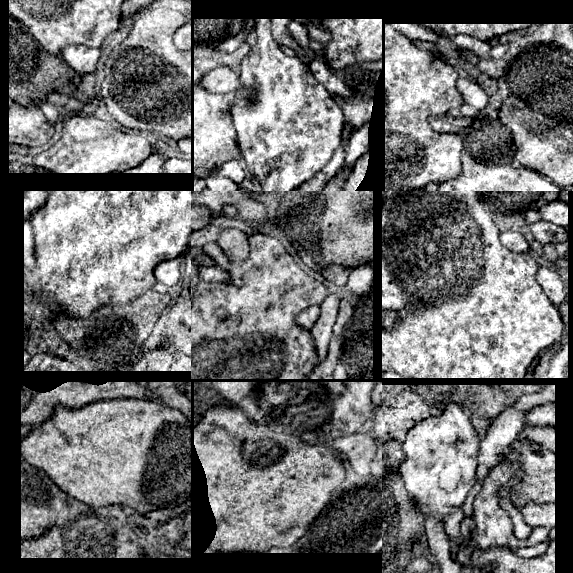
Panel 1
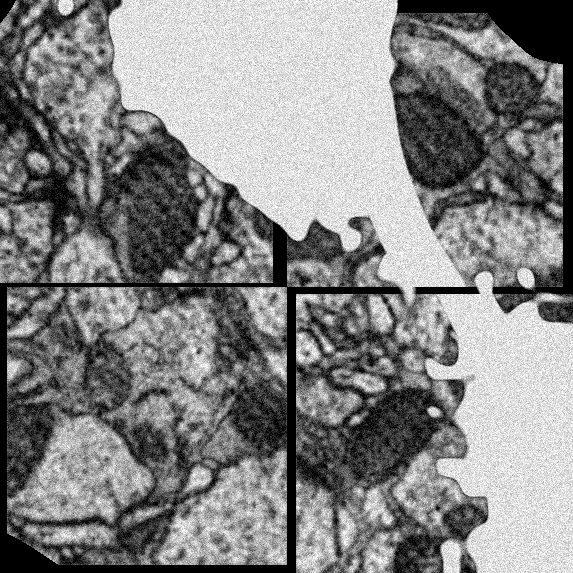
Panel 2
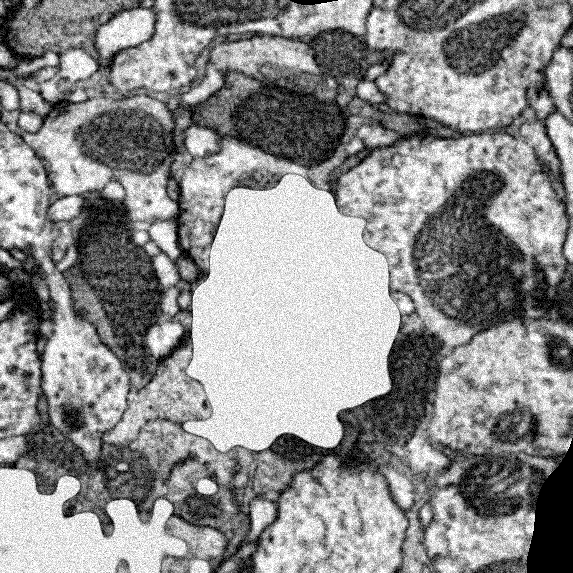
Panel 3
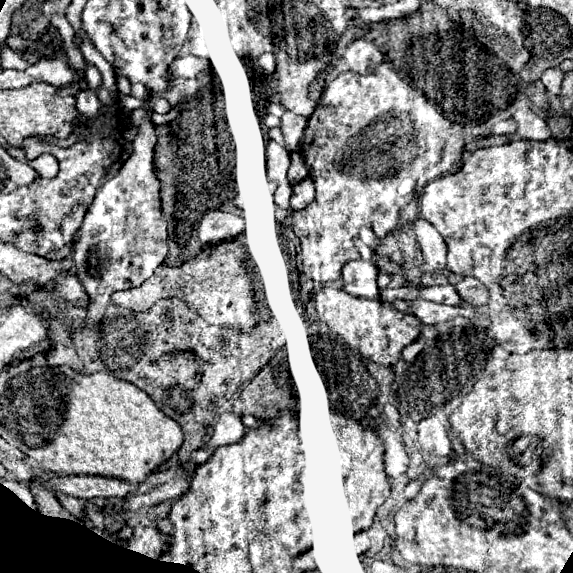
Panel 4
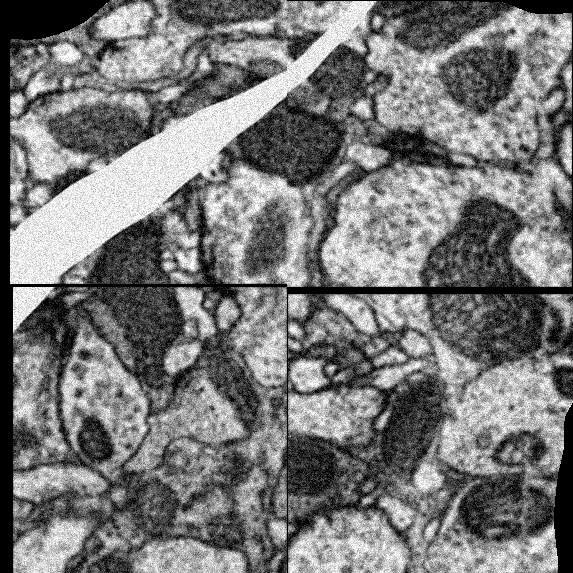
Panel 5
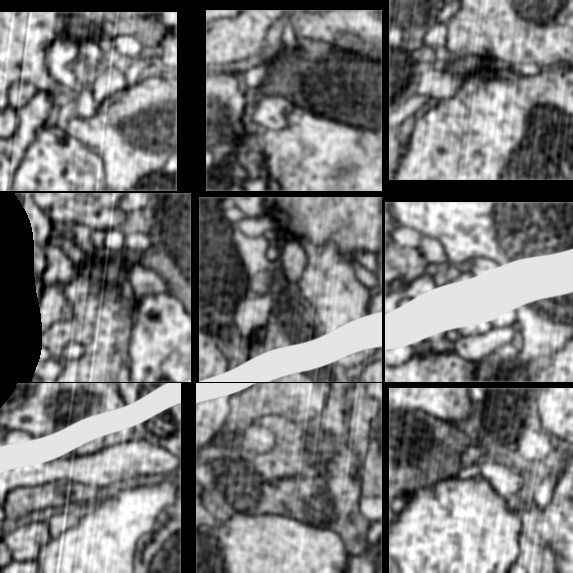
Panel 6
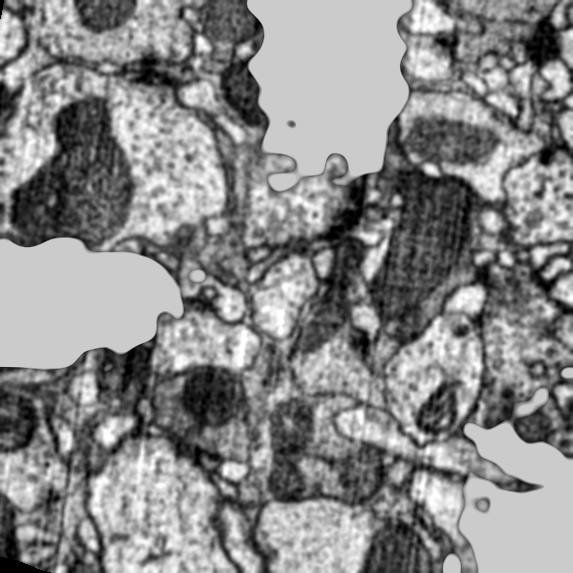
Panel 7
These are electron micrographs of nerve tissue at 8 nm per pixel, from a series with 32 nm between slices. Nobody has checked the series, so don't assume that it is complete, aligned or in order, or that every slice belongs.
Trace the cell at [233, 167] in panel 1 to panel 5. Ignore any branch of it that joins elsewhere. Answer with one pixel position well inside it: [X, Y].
[16, 105]

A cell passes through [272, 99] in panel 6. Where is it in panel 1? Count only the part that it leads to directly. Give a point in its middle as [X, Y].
[84, 59]

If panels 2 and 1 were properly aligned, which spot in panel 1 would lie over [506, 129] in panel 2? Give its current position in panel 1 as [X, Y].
[488, 104]

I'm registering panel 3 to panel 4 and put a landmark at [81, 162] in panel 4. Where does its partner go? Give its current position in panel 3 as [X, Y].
[12, 337]

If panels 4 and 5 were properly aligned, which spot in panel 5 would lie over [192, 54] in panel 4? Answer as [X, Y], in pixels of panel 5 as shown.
[40, 181]

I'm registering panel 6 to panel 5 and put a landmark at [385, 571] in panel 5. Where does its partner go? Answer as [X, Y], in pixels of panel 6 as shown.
[495, 535]

